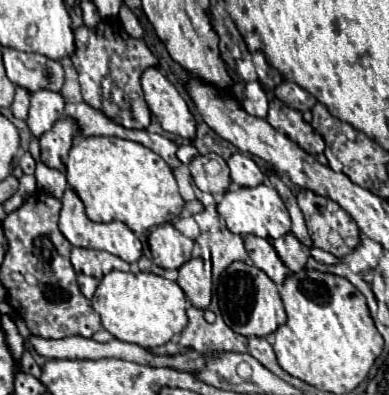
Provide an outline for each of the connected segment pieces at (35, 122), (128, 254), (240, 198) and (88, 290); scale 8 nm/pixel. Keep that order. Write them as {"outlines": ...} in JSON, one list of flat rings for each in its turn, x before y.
{"outlines":[[[36,91,30,97,30,113,26,125,32,137,44,135,64,113,64,99,60,93]],[[66,189,64,197,62,197,62,211,60,211,60,223,58,223,62,235,74,245,74,247,82,247,82,249,100,249,100,251,108,251,120,259,124,259,126,263,136,263,142,257,142,243,140,239,134,235,132,229,128,229,128,225,124,225,122,221,110,221,110,223,94,223,86,217,84,213,84,205,80,201,80,197,72,191]],[[258,185,258,187,240,187,236,191,228,191,224,193,224,199,218,203,218,213,224,219,226,227,232,233,238,233,242,237,246,235,256,235,256,237,268,237,268,239,278,239,280,235,288,235,290,233,290,215,288,209,284,205,284,201,280,199,280,195,276,193,274,187,270,185]],[[78,275,78,285,80,285,80,291,84,293,86,299,92,299,96,287,98,287,98,279,94,277,88,277,88,275]]]}

